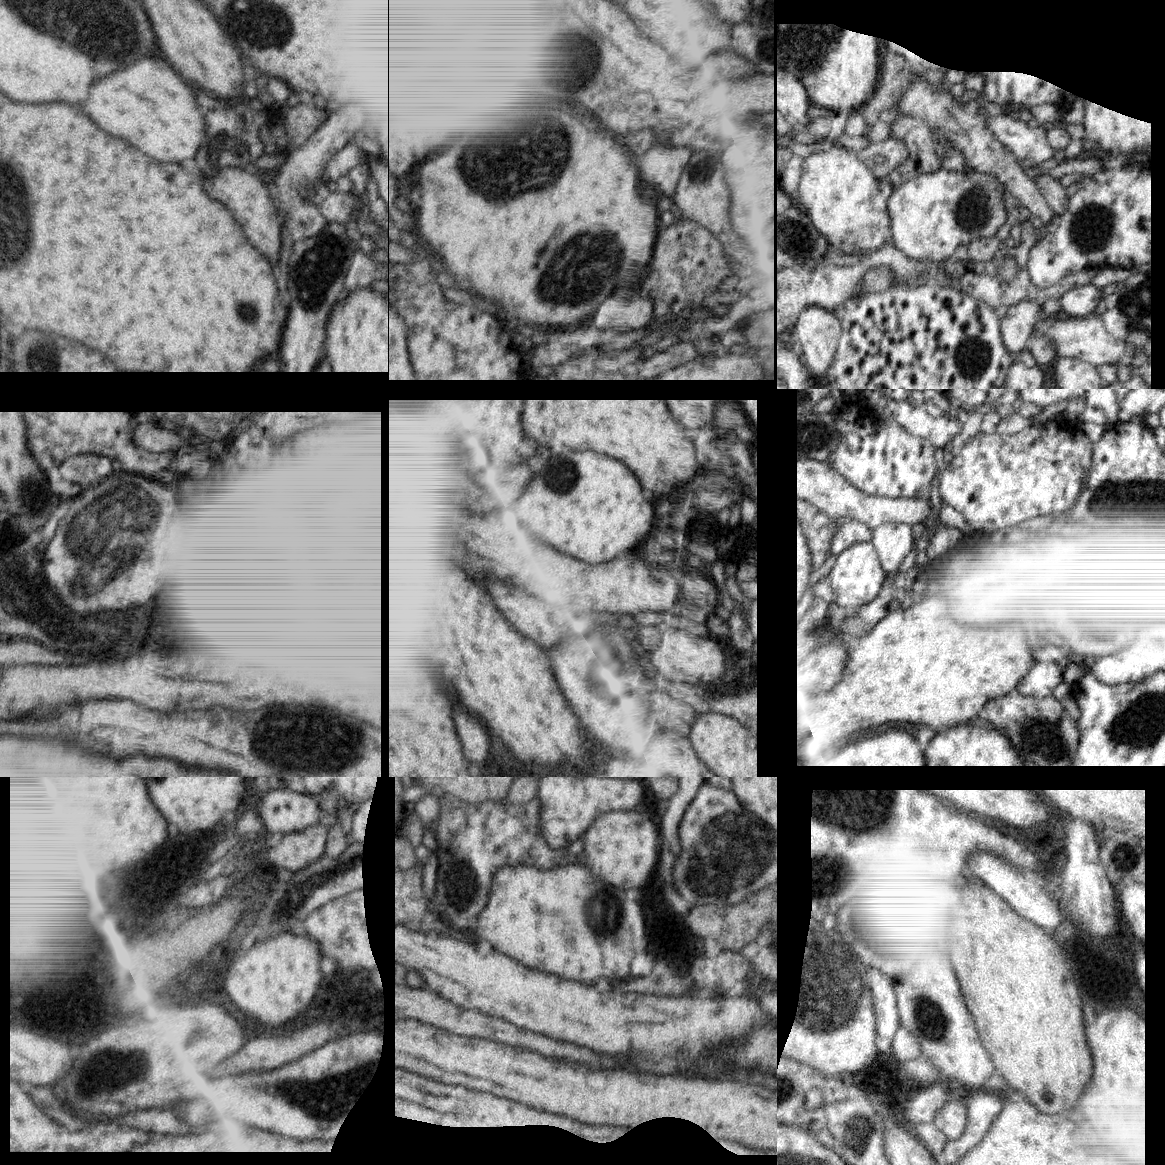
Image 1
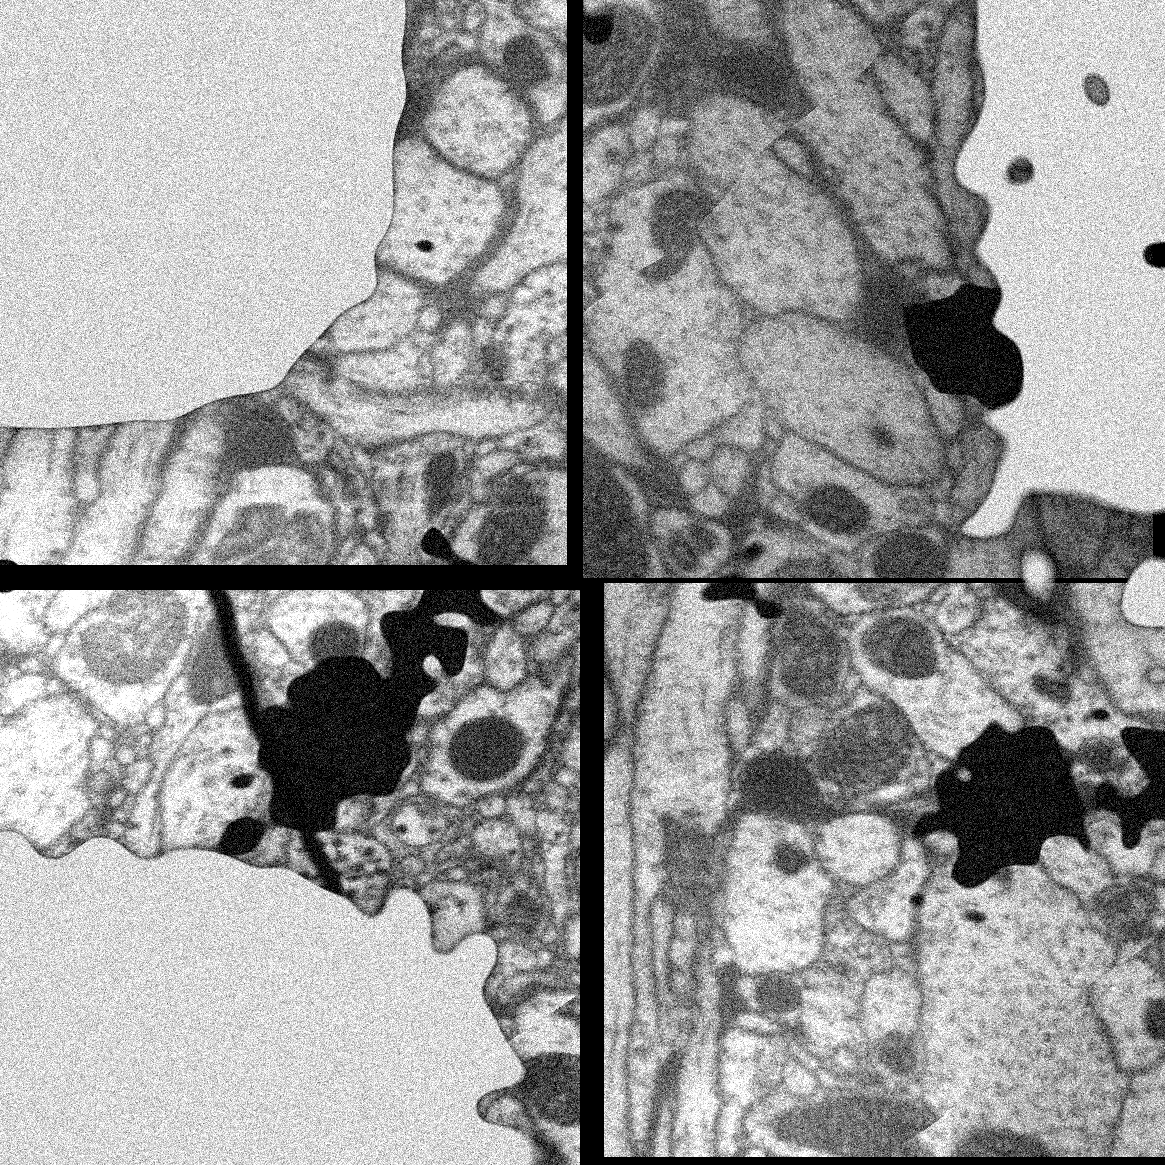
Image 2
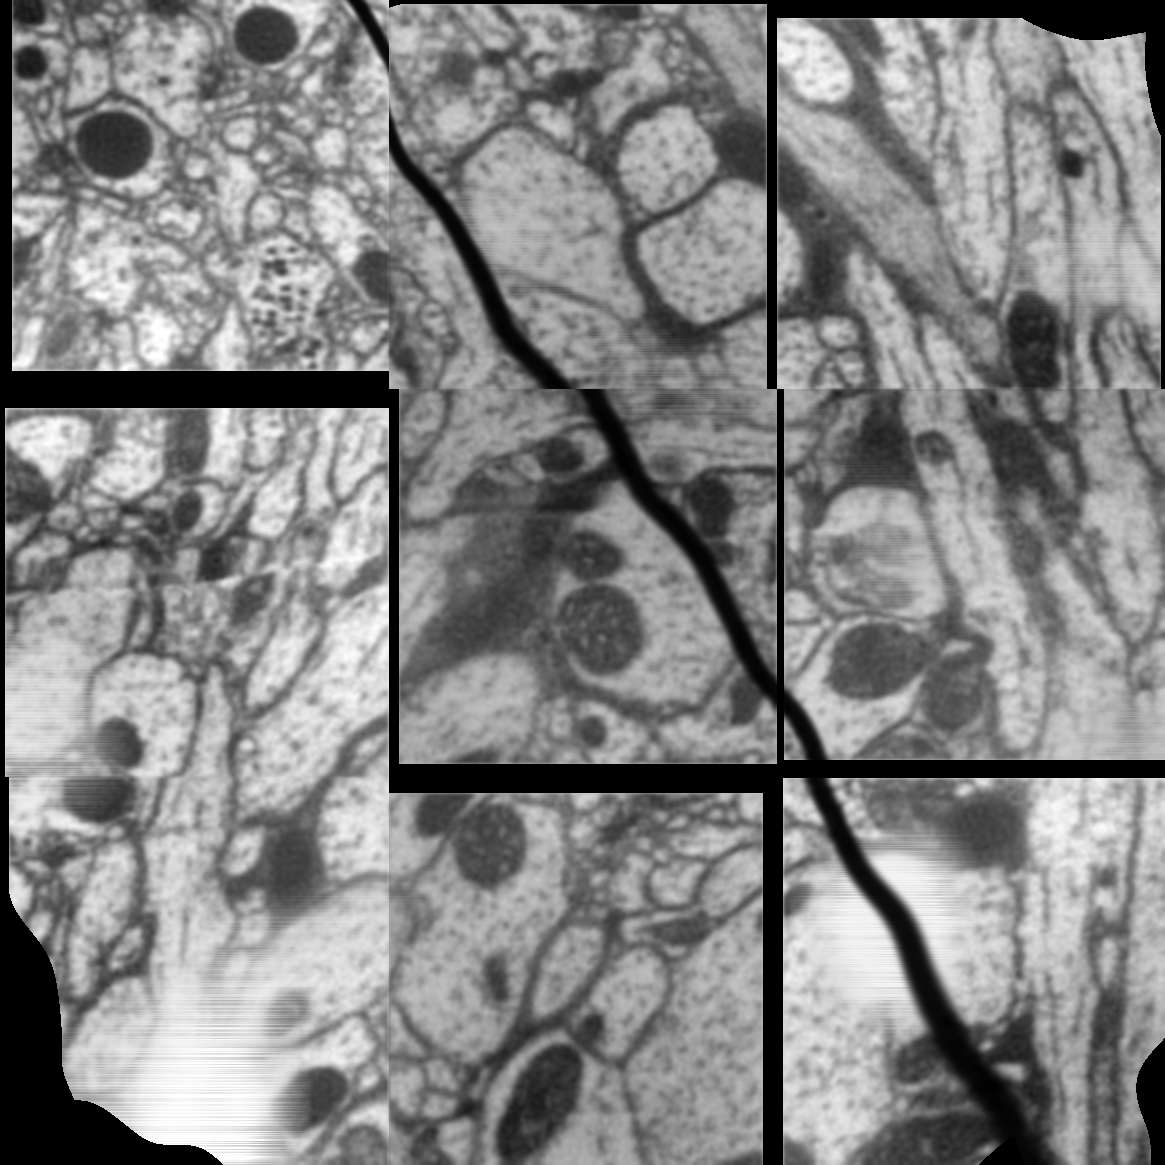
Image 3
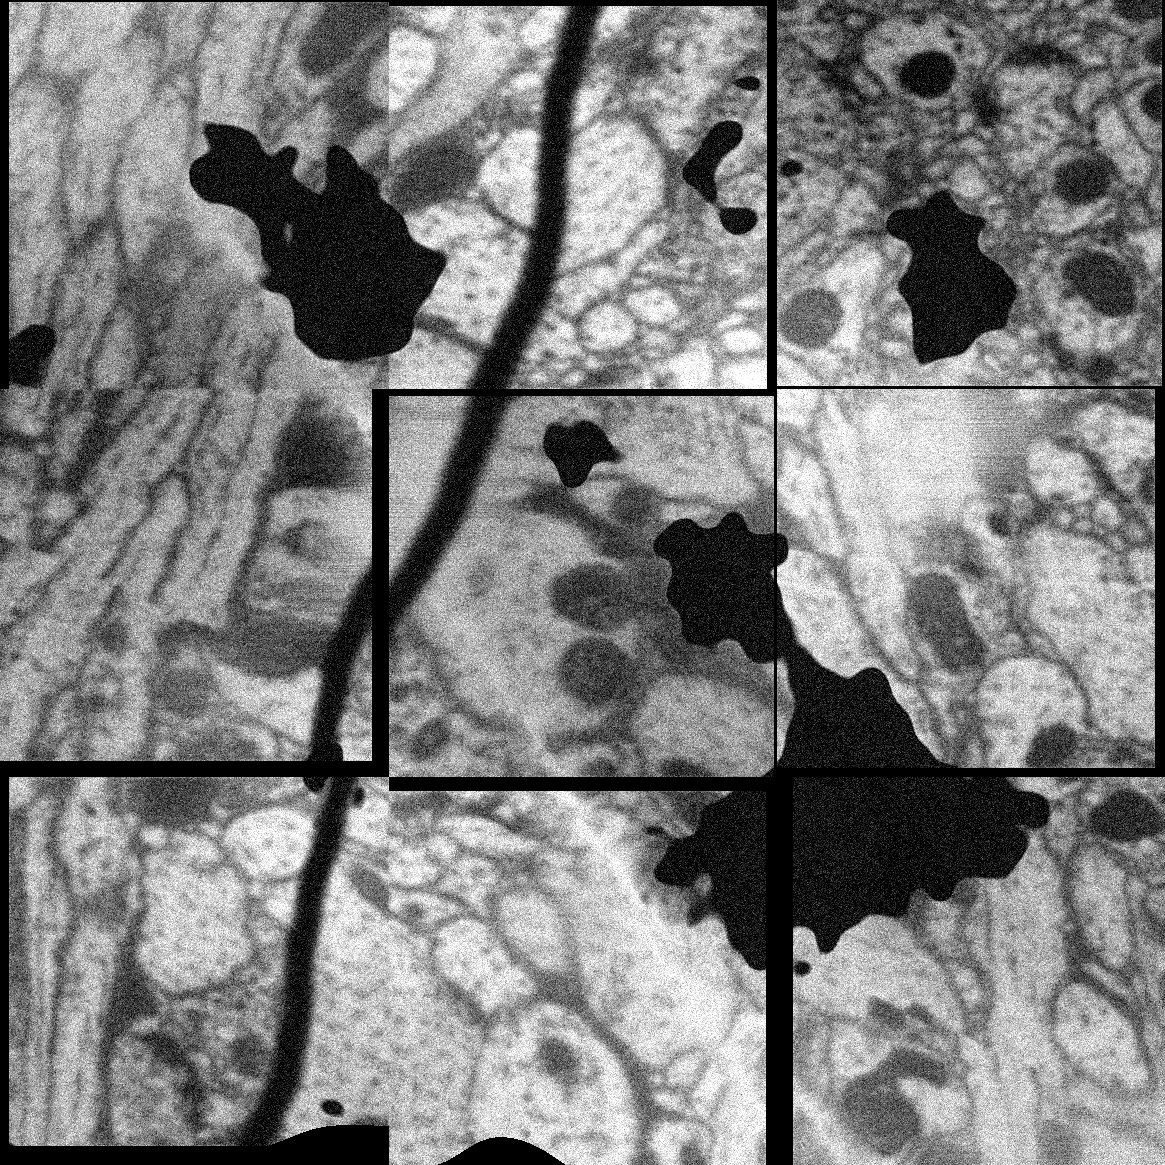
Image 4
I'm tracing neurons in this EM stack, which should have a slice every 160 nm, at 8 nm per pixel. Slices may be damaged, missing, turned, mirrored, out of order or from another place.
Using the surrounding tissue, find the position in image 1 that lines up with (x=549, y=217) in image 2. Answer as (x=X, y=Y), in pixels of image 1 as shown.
(x=909, y=683)

